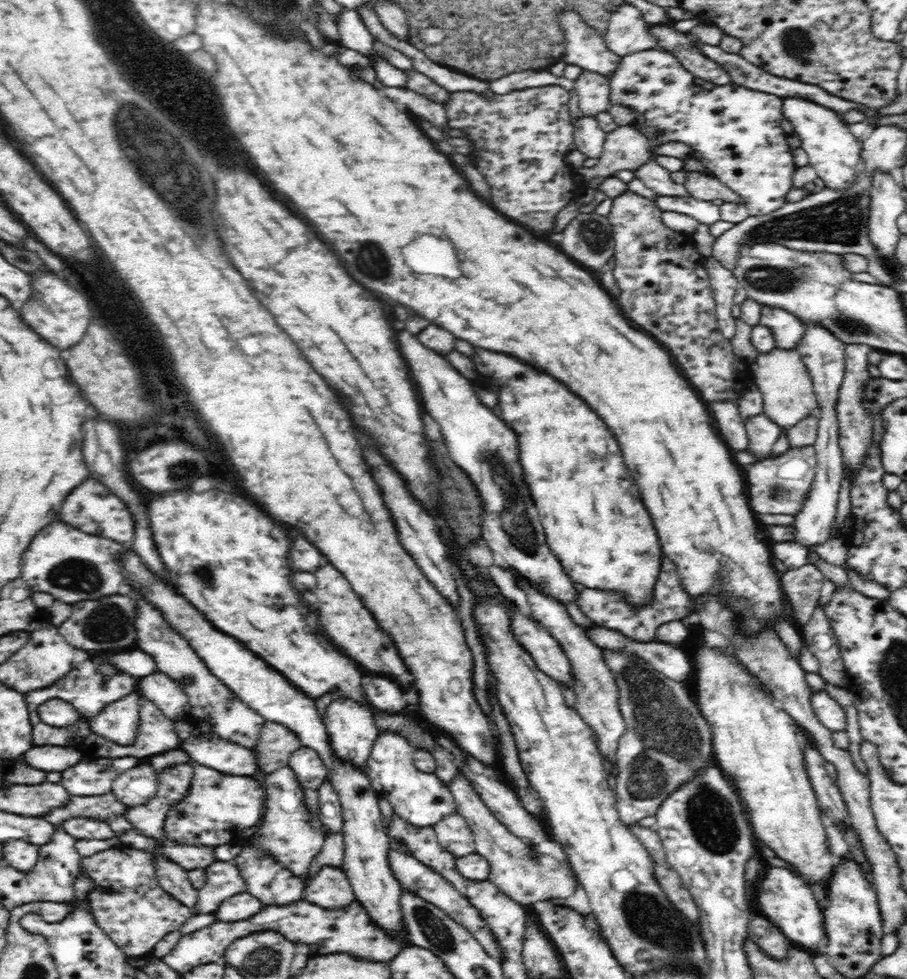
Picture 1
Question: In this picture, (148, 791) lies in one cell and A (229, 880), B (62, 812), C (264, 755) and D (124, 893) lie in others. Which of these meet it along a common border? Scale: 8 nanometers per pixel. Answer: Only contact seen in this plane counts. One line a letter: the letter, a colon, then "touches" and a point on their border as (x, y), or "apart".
A: apart
B: touches (118, 799)
C: apart
D: apart

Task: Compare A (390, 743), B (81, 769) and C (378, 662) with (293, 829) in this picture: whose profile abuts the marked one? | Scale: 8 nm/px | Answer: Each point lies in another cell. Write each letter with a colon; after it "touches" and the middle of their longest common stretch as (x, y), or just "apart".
A: apart
B: apart
C: apart

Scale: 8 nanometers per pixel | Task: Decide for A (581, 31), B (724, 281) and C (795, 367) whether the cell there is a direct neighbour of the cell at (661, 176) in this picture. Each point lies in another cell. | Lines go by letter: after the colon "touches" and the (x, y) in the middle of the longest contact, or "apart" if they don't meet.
A: apart
B: apart
C: apart

